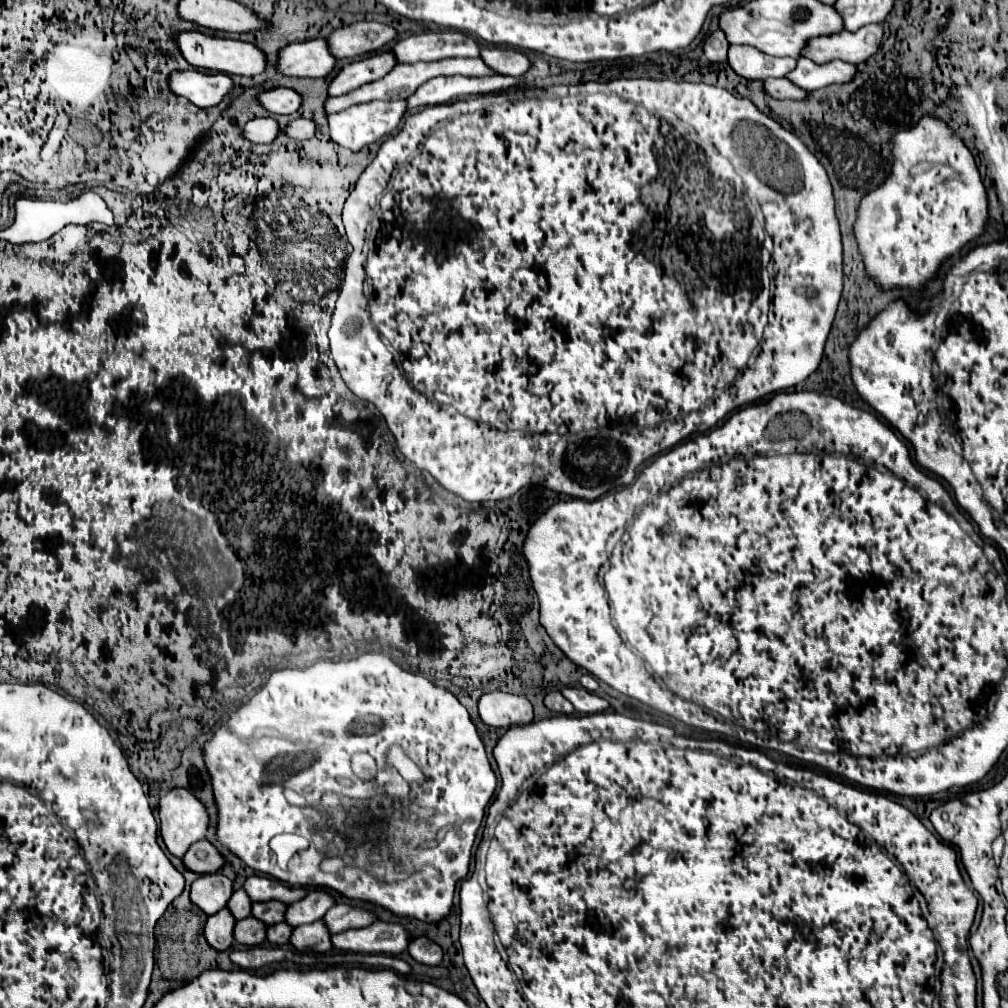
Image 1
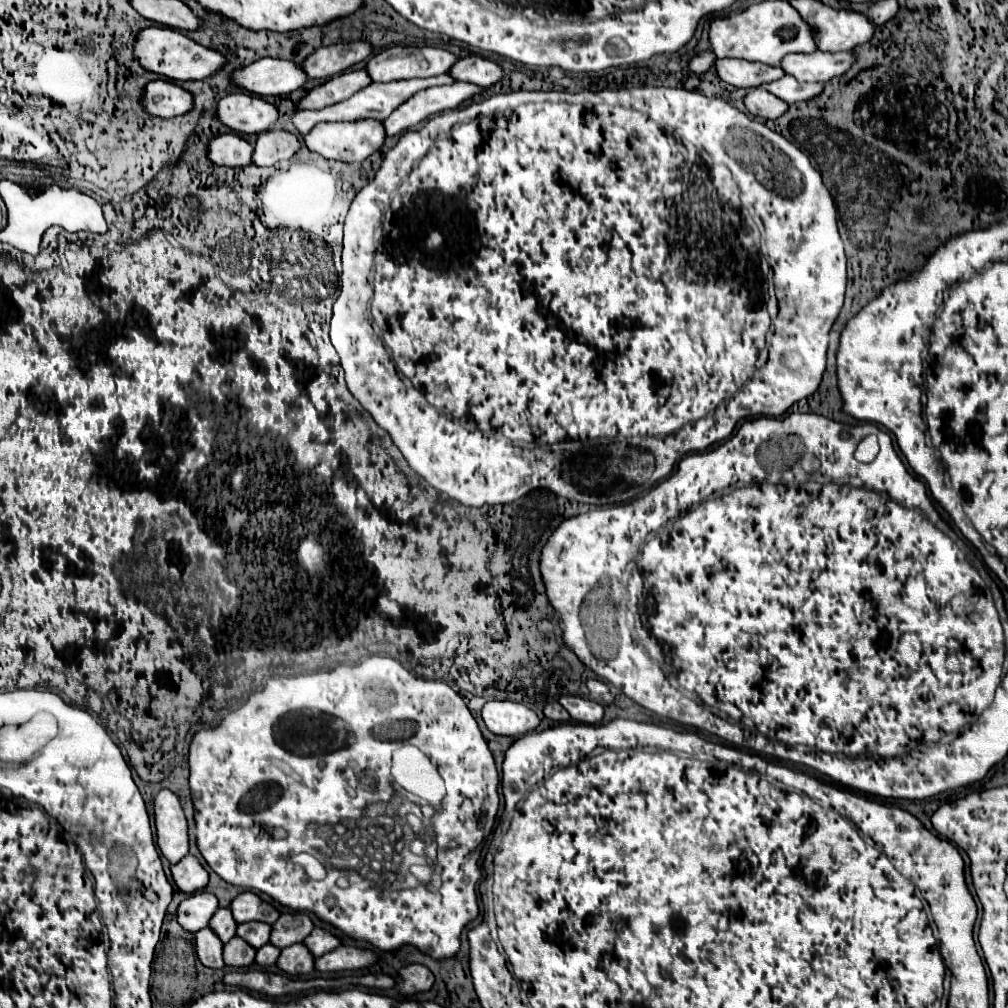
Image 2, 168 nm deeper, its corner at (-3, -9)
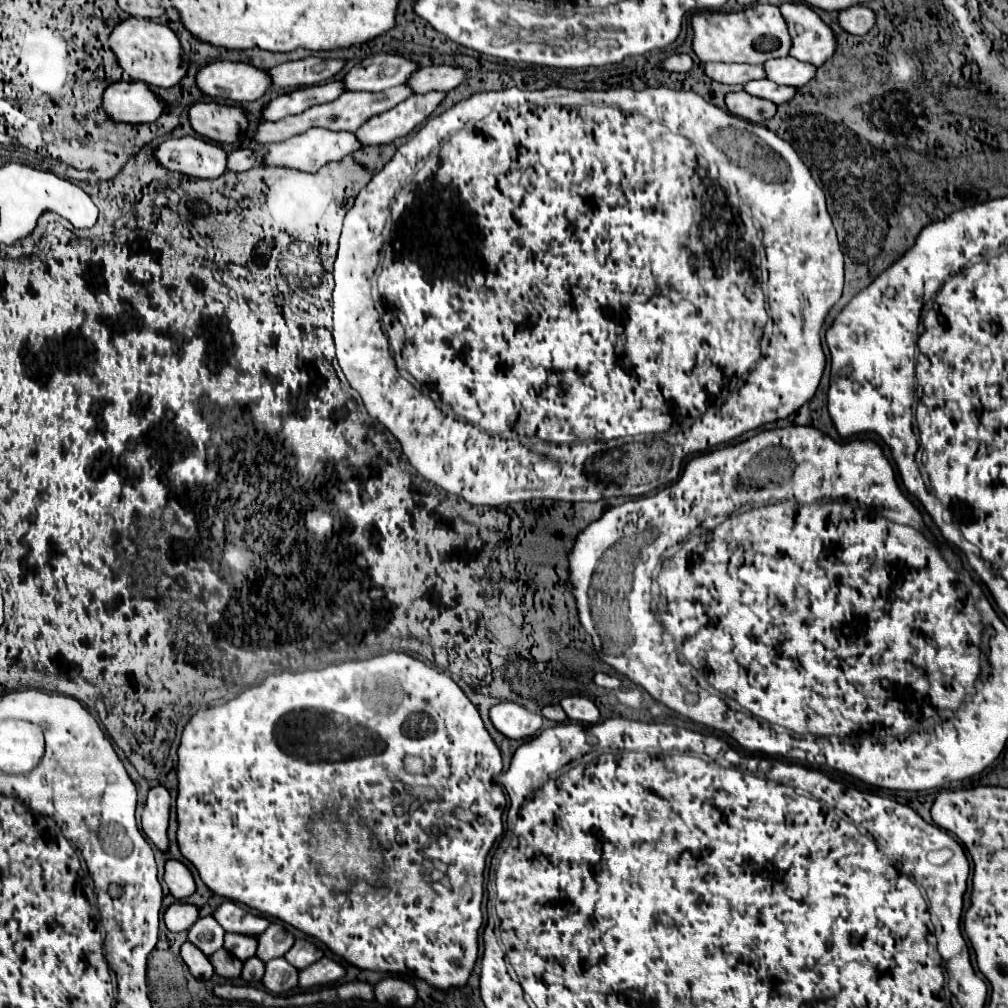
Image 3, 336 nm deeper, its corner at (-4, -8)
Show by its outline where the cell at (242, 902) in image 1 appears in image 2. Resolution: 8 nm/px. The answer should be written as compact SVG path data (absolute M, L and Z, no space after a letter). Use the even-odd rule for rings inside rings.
M219 908L219 910L213 914L213 918L211 918L211 922L209 922L209 928L215 930L215 934L219 936L219 940L221 940L223 944L227 944L227 942L235 936L237 922L233 920L229 908Z

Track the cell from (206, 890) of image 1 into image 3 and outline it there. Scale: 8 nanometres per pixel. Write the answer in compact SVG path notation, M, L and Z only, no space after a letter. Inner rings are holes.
M176 901L166 909L164 923L172 933L180 933L180 931L190 931L190 927L198 921L198 917L200 911L196 905L186 901Z

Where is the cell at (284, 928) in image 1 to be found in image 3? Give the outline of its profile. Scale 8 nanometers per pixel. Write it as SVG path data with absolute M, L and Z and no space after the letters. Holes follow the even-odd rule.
M256 955L244 961L244 969L242 969L242 977L248 983L260 983L264 977L264 961L258 959Z

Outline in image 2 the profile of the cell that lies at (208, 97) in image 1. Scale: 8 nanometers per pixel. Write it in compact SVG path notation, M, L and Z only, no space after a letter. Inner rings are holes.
M155 80L149 82L143 90L141 106L149 116L159 118L173 118L187 114L193 108L191 94L169 80Z

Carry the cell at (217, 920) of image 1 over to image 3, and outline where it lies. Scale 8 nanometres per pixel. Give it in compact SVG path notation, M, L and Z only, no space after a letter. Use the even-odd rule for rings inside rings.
M186 941L186 943L182 945L180 955L182 955L184 963L188 965L188 969L190 969L196 977L208 979L208 977L214 975L214 967L212 967L212 963L210 963L210 957L206 957L194 943Z

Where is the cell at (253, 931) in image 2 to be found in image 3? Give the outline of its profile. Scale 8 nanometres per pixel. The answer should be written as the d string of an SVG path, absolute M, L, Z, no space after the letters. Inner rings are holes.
M226 933L224 947L226 947L234 957L238 957L240 961L246 961L248 957L256 955L256 949L258 949L258 937L240 935L240 933Z

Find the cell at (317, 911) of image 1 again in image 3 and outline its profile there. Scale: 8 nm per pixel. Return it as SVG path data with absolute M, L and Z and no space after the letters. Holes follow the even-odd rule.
M272 923L258 937L258 951L256 951L256 955L262 961L270 961L270 959L276 959L276 957L284 957L292 945L294 945L294 935L284 925Z

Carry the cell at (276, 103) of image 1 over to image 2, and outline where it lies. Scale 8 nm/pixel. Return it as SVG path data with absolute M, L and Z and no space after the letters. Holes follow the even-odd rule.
M227 94L217 104L217 118L237 134L261 134L277 120L277 108L251 94Z

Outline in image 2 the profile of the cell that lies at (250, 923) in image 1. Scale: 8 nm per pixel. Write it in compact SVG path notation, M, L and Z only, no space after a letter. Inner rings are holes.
M231 938L231 942L227 942L223 946L223 962L225 966L231 968L247 968L251 966L255 960L255 948L247 946L247 942L243 942L241 938Z

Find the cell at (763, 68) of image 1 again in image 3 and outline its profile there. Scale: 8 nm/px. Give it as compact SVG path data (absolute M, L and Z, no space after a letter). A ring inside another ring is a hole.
M706 63L706 75L726 85L746 85L752 79L764 79L766 71L762 65L746 63Z

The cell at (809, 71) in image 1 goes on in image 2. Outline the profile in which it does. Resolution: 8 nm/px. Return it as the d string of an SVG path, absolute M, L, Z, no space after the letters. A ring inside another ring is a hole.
M783 76L777 82L765 82L763 88L771 94L775 94L777 98L781 98L787 104L795 104L795 102L803 102L809 100L813 96L817 96L823 88L823 84L805 84L805 82L797 82L791 76Z

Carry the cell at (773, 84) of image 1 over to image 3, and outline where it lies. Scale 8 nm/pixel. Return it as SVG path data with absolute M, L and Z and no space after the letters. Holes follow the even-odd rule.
M746 91L728 93L726 105L728 105L730 113L734 113L736 117L742 117L746 121L752 121L752 123L762 123L776 115L776 103L772 103L768 99L754 97Z

